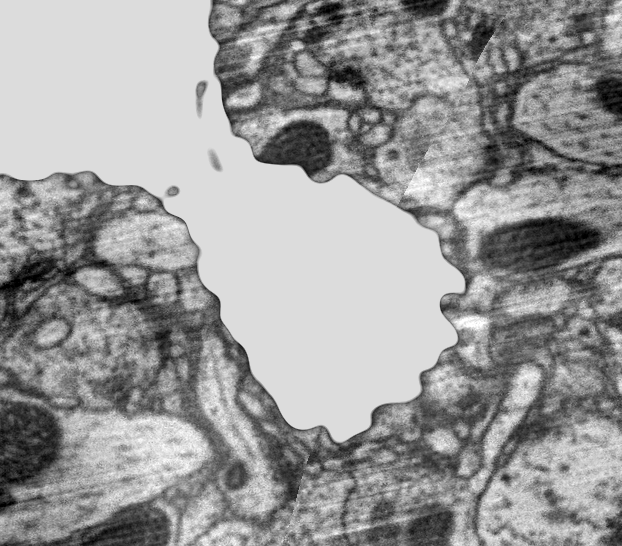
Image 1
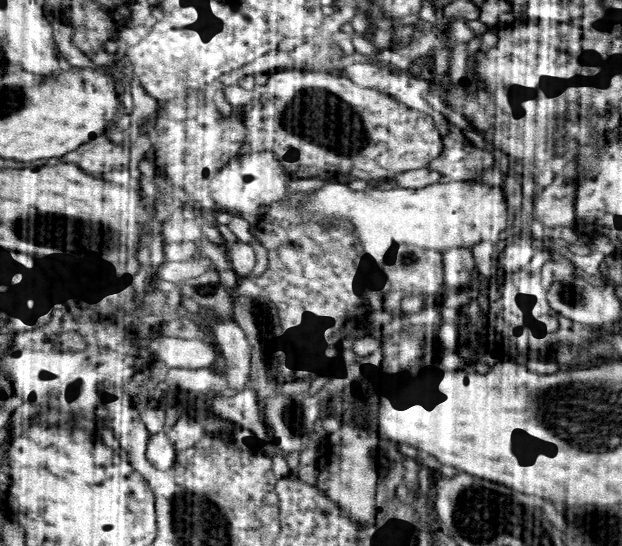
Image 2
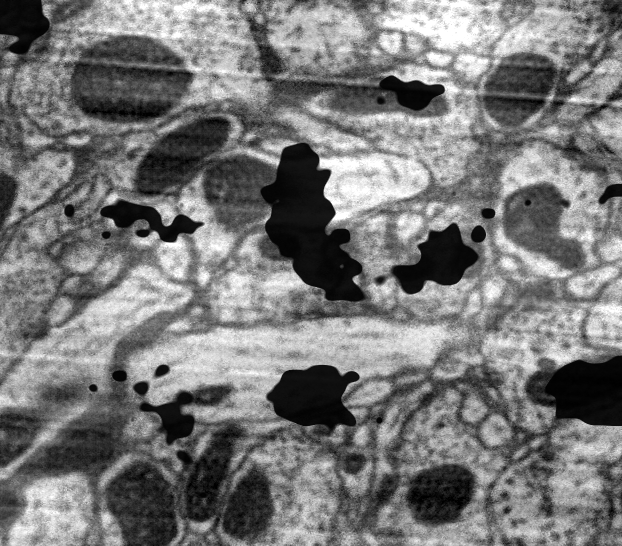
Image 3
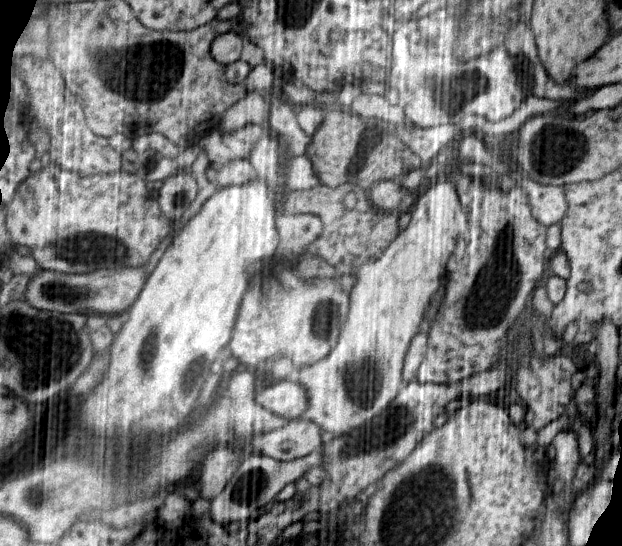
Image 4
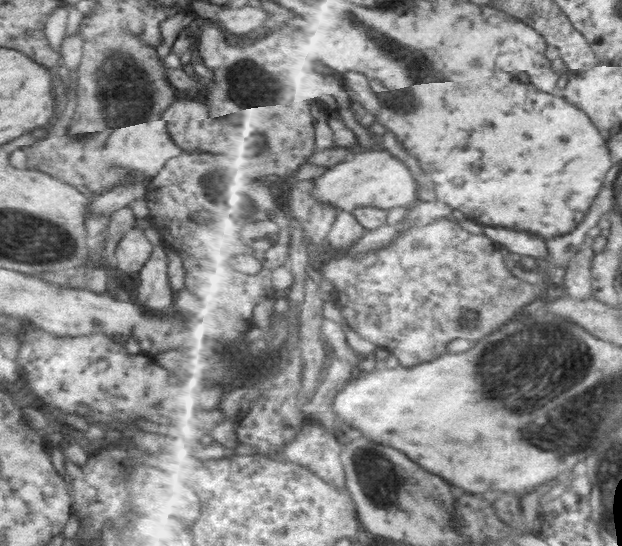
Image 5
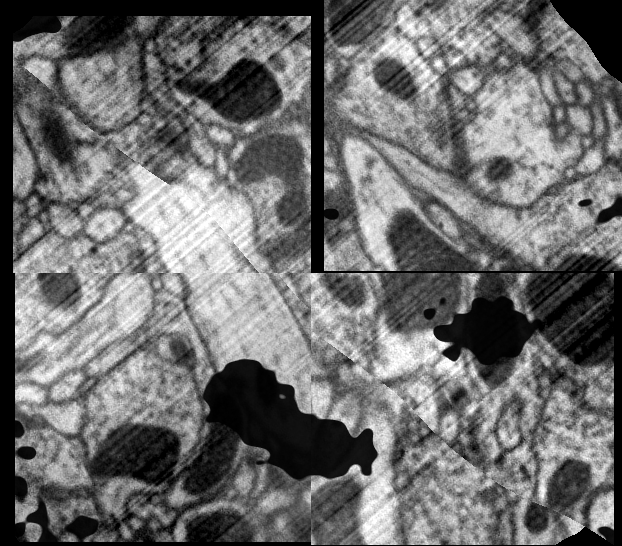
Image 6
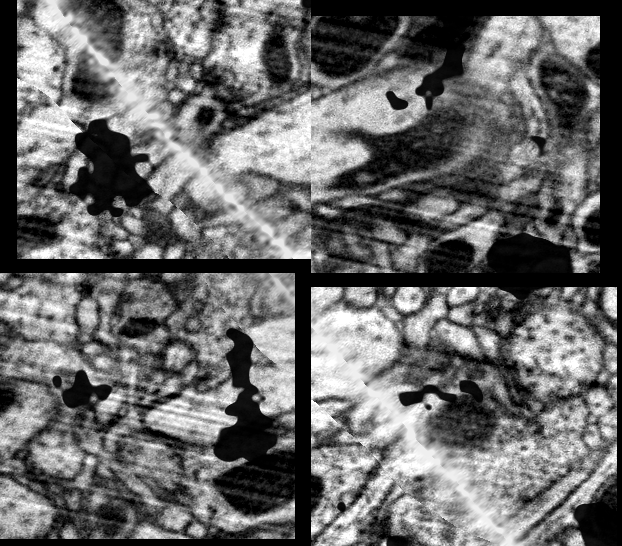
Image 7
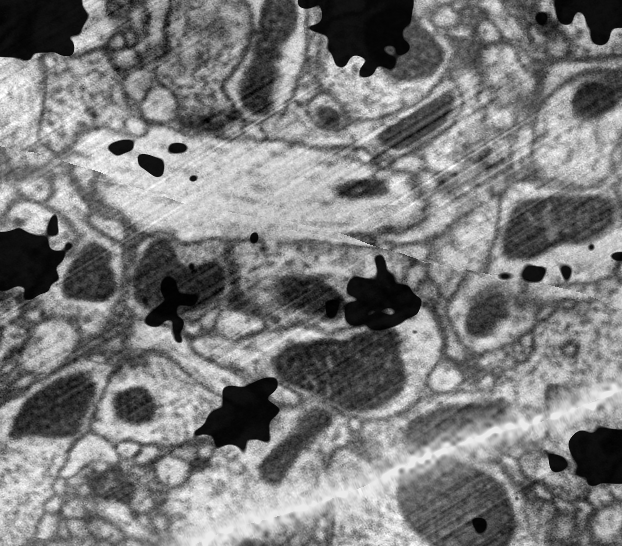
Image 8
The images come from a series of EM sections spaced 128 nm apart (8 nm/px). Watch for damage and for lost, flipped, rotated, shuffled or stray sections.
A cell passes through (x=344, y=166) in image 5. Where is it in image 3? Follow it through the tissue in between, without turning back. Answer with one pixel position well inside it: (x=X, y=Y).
(x=246, y=190)

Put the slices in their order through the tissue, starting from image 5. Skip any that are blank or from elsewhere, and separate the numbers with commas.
5, 1, 2, 7, 4, 3, 6, 8

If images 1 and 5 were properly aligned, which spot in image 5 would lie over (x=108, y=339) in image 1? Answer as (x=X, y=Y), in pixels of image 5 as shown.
(x=404, y=283)

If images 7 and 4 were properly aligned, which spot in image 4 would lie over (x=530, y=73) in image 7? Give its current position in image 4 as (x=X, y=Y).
(x=51, y=538)

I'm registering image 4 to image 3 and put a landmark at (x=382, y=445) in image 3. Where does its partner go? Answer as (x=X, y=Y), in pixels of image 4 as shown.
(x=176, y=144)

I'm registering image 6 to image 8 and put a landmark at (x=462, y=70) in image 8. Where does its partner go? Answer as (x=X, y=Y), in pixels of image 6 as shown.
(x=187, y=498)

